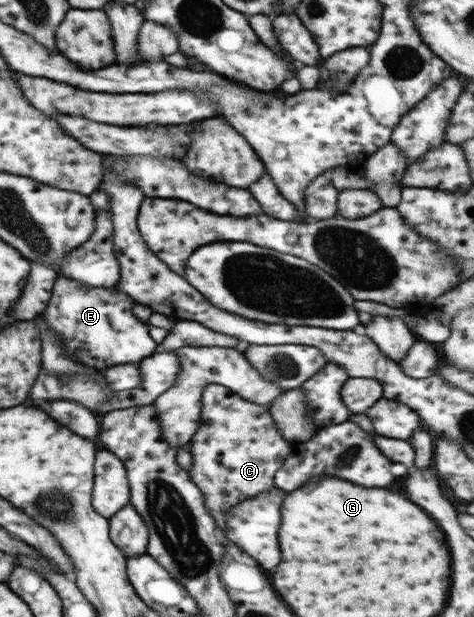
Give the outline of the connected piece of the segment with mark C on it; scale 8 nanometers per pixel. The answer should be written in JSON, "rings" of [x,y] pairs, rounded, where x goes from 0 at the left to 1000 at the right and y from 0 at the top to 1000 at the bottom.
{"rings":[[[437,624],[428,630],[424,650],[424,689],[392,726],[407,736],[407,760],[399,760],[399,770],[432,804],[432,823],[458,843],[460,854],[473,864],[479,827],[487,820],[576,791],[580,765],[612,736],[612,718],[589,702],[565,661],[517,650],[481,627]]]}

